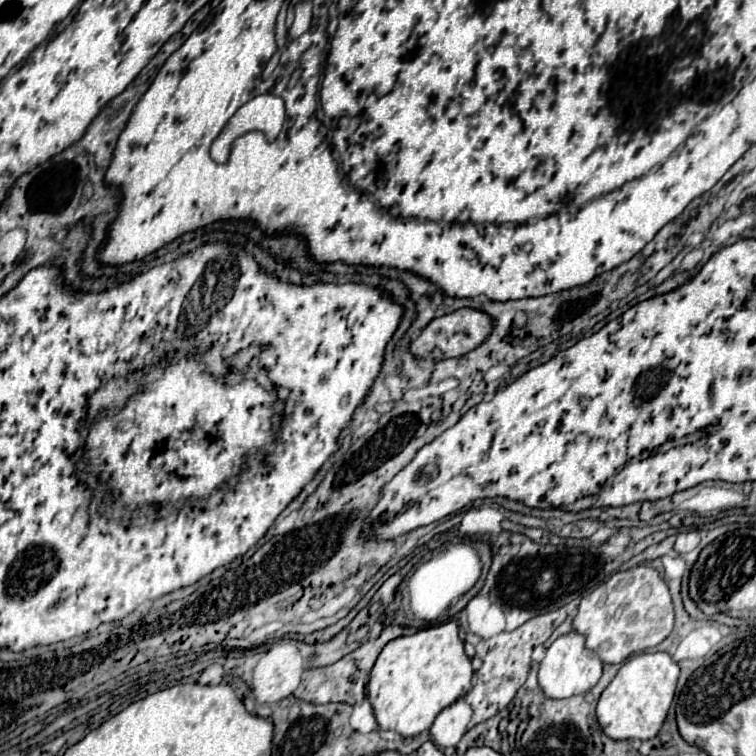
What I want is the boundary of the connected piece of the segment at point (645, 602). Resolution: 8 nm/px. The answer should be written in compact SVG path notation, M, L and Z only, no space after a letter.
M637 565L629 571L617 571L613 573L603 585L599 585L593 593L585 595L579 611L573 619L573 627L577 633L587 637L587 647L593 649L603 663L623 663L629 655L641 653L645 649L651 649L659 645L673 629L673 605L671 605L671 595L667 589L667 583L663 577L657 573L657 569L649 565Z

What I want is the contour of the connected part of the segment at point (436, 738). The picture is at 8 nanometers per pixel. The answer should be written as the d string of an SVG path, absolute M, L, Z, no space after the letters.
M465 697L457 699L453 705L445 707L437 715L437 719L433 721L431 731L429 731L433 743L441 749L455 747L467 731L471 713L473 713L473 707L469 707L469 703L465 703Z

